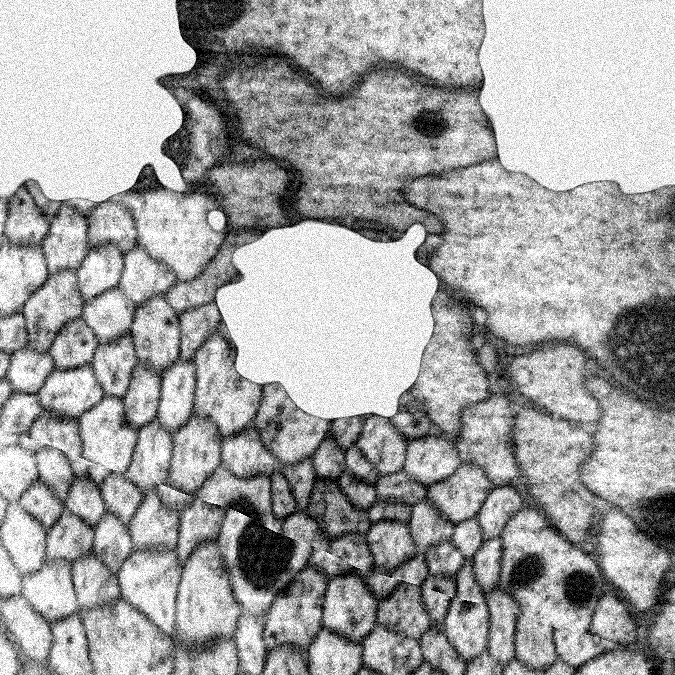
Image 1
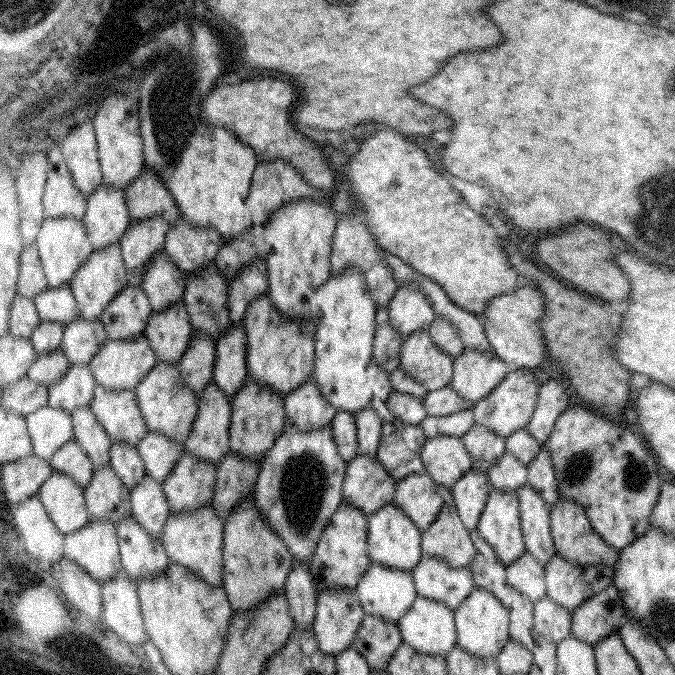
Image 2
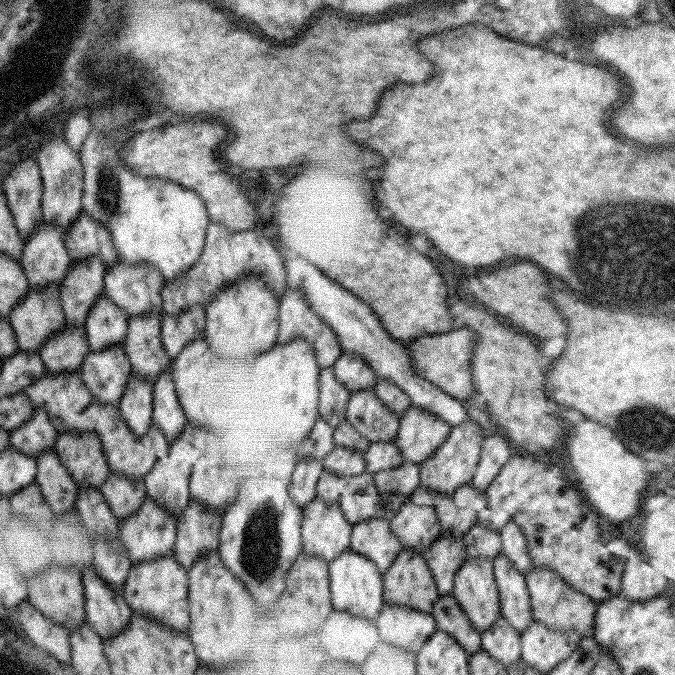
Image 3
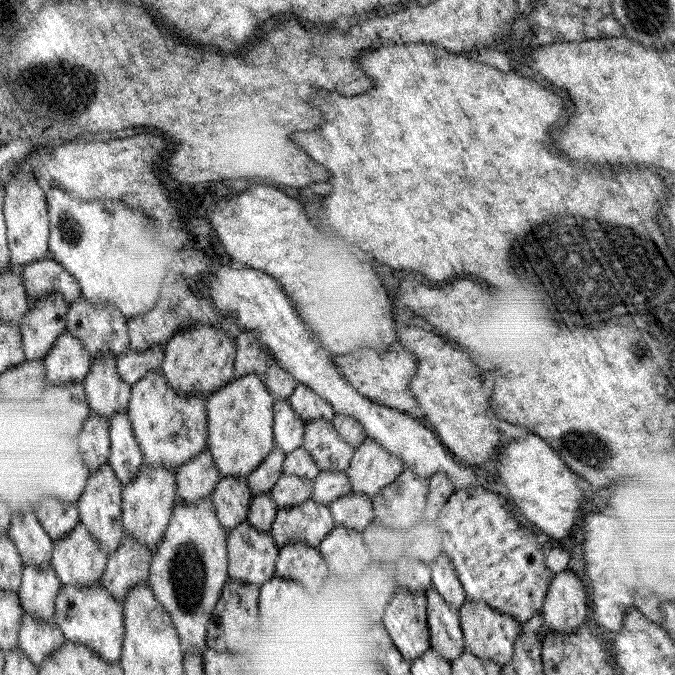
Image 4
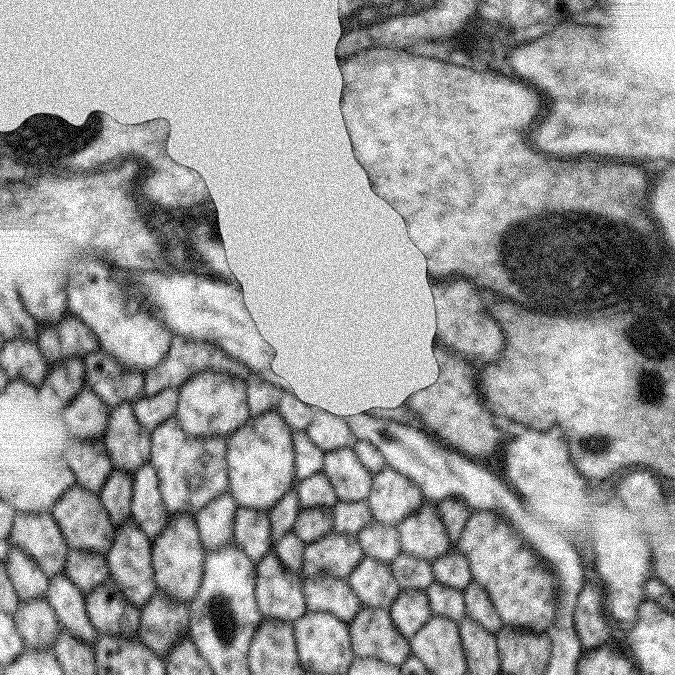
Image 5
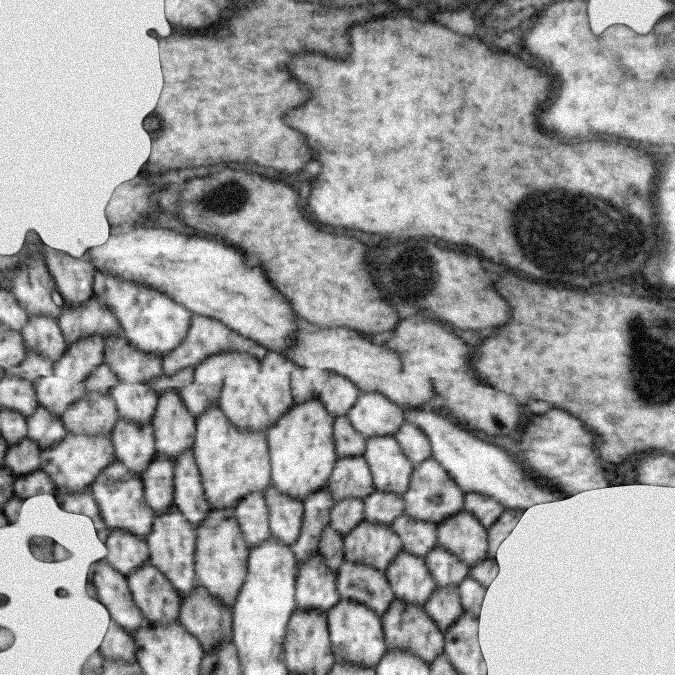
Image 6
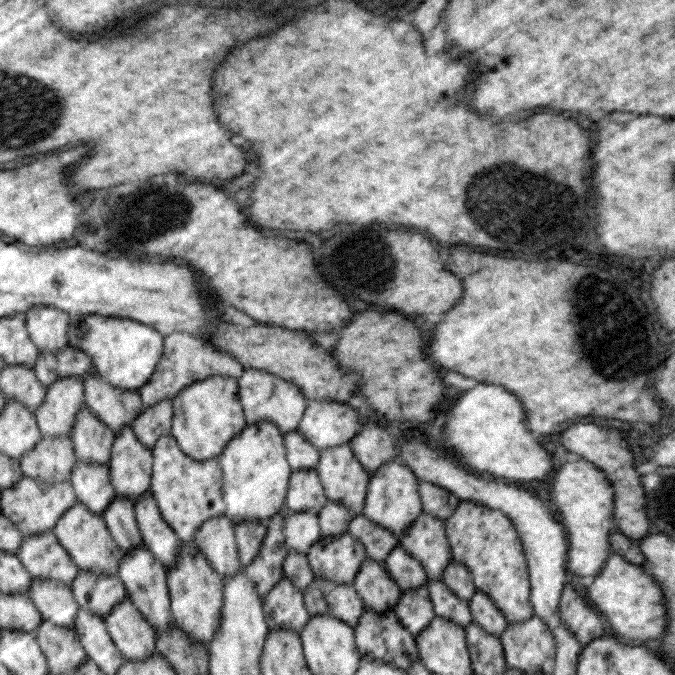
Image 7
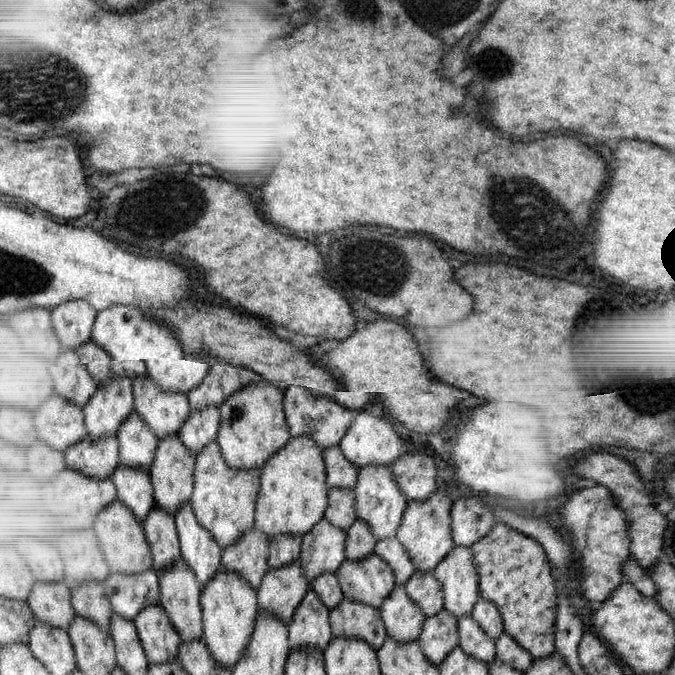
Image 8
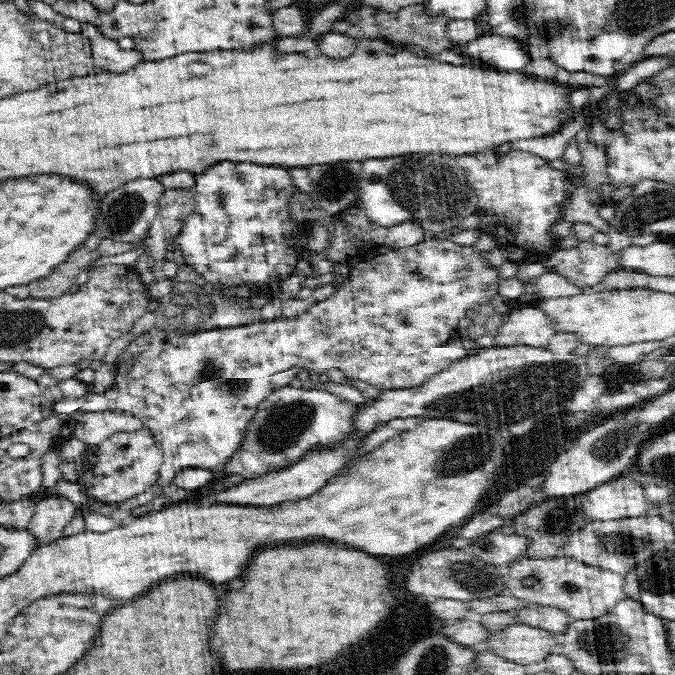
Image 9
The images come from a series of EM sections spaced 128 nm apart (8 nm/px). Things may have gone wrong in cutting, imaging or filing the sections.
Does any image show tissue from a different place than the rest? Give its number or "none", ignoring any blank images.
9

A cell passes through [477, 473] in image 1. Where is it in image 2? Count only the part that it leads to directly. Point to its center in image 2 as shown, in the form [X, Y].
[511, 406]

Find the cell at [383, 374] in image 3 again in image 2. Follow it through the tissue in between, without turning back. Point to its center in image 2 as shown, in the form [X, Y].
[471, 329]

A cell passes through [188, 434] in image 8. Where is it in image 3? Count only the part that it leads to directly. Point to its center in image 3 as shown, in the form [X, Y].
[178, 331]

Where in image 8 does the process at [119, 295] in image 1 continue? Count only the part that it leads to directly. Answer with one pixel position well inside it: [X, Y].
[137, 440]

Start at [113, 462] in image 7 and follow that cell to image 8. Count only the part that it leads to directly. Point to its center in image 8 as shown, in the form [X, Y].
[172, 473]

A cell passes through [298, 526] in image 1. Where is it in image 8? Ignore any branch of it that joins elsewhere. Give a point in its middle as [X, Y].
[310, 628]

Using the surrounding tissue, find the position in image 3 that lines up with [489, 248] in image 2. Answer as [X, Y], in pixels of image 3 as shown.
[442, 288]

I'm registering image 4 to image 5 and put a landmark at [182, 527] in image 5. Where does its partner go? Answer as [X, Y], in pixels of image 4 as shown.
[154, 501]

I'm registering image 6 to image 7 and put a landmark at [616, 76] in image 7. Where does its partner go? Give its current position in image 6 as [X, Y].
[663, 107]

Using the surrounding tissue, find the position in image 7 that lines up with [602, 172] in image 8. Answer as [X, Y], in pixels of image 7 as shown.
[561, 145]

